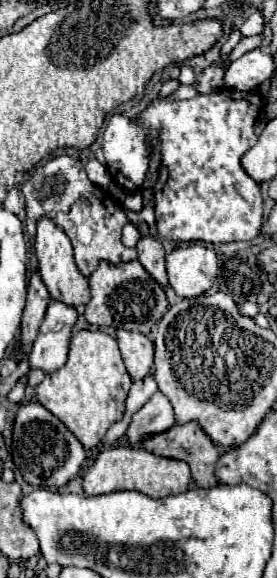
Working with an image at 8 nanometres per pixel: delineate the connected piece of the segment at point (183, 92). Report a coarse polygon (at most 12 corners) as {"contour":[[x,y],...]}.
{"contour":[[196,84],[180,86],[170,94],[170,100],[194,98]]}

